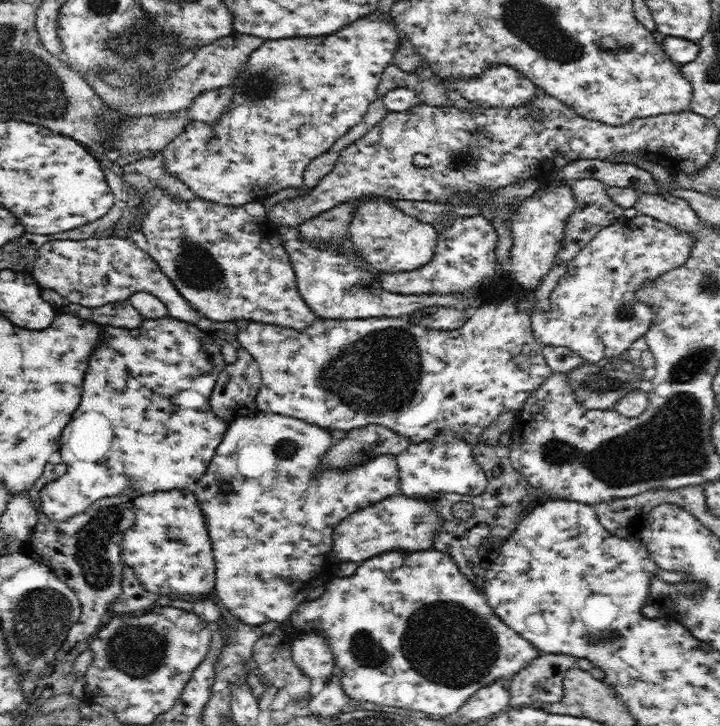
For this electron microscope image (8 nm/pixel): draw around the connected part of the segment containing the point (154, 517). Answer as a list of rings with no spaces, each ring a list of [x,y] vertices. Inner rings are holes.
[[[192,487],[156,491],[133,498],[135,508],[134,524],[124,532],[122,538],[122,559],[130,565],[148,592],[160,594],[165,601],[170,593],[194,595],[200,598],[212,597],[215,589],[215,558],[205,520],[202,516]]]

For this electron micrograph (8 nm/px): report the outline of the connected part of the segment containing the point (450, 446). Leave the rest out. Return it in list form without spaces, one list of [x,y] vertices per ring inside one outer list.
[[[446,430],[444,434],[434,436],[432,440],[420,442],[412,446],[409,444],[400,452],[397,457],[398,475],[400,475],[400,491],[404,495],[418,500],[427,500],[435,492],[444,491],[448,493],[456,493],[460,495],[478,496],[483,493],[487,487],[487,476],[485,470],[473,459],[472,444],[468,444],[459,434]]]

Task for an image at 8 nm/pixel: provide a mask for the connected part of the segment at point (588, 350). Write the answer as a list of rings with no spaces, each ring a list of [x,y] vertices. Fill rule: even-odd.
[[[641,213],[629,220],[603,228],[568,263],[568,272],[560,278],[550,293],[550,310],[531,310],[530,320],[534,337],[545,345],[570,348],[590,363],[610,356],[624,356],[630,344],[644,336],[655,315],[653,306],[635,299],[636,289],[646,281],[650,283],[660,276],[666,276],[672,269],[682,266],[690,258],[696,240],[693,234],[681,232],[674,225]]]

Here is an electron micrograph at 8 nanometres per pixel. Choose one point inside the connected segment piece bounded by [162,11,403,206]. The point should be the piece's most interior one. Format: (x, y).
(295, 97)

